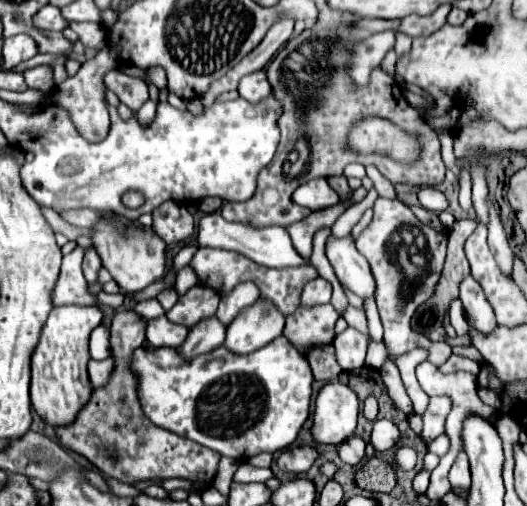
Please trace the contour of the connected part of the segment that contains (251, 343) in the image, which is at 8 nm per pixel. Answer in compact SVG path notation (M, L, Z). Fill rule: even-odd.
M257 300L233 326L227 328L227 338L223 346L235 354L249 354L269 344L273 338L281 336L285 318L269 306L269 302Z

